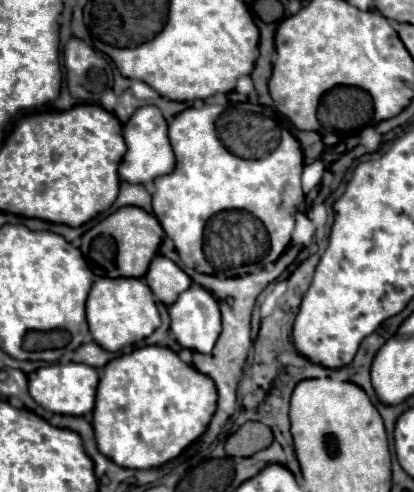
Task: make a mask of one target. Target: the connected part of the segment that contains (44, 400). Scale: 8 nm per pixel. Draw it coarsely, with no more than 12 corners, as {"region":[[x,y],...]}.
{"region":[[49,364],[29,374],[29,394],[45,410],[93,410],[97,370]]}

